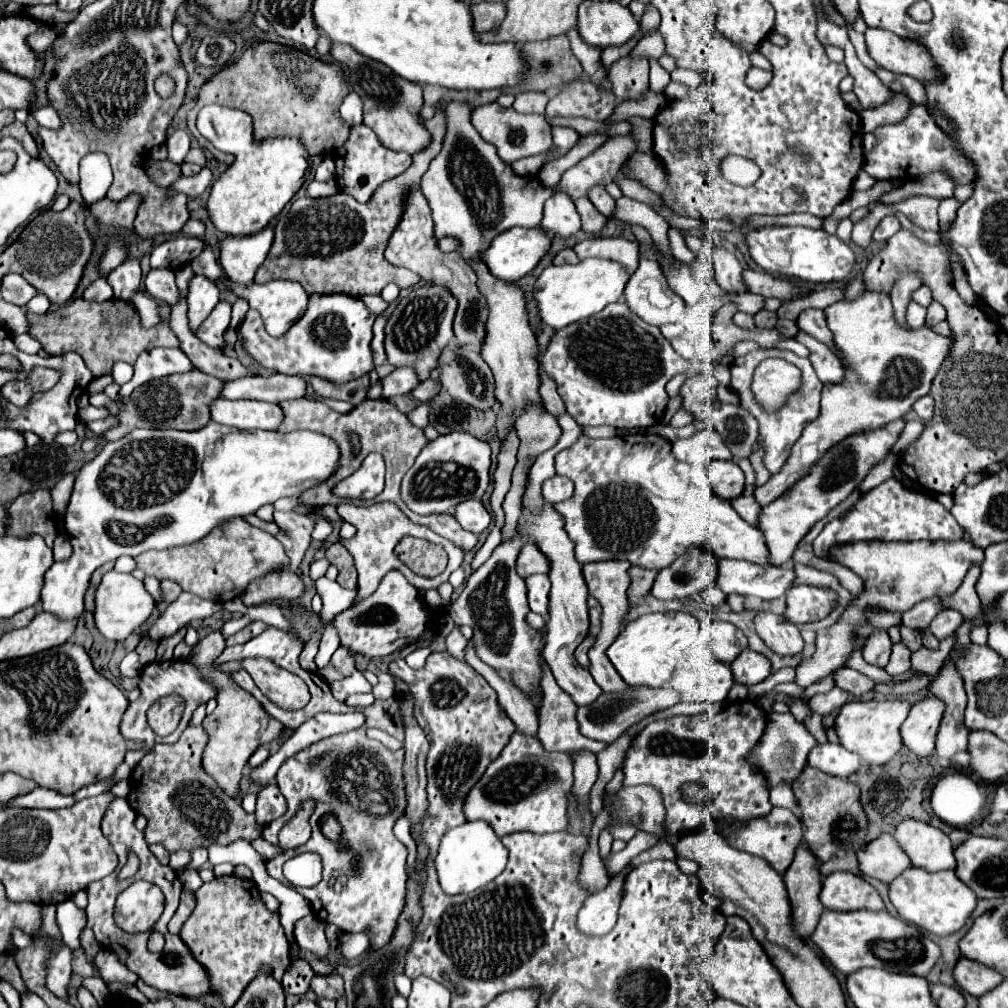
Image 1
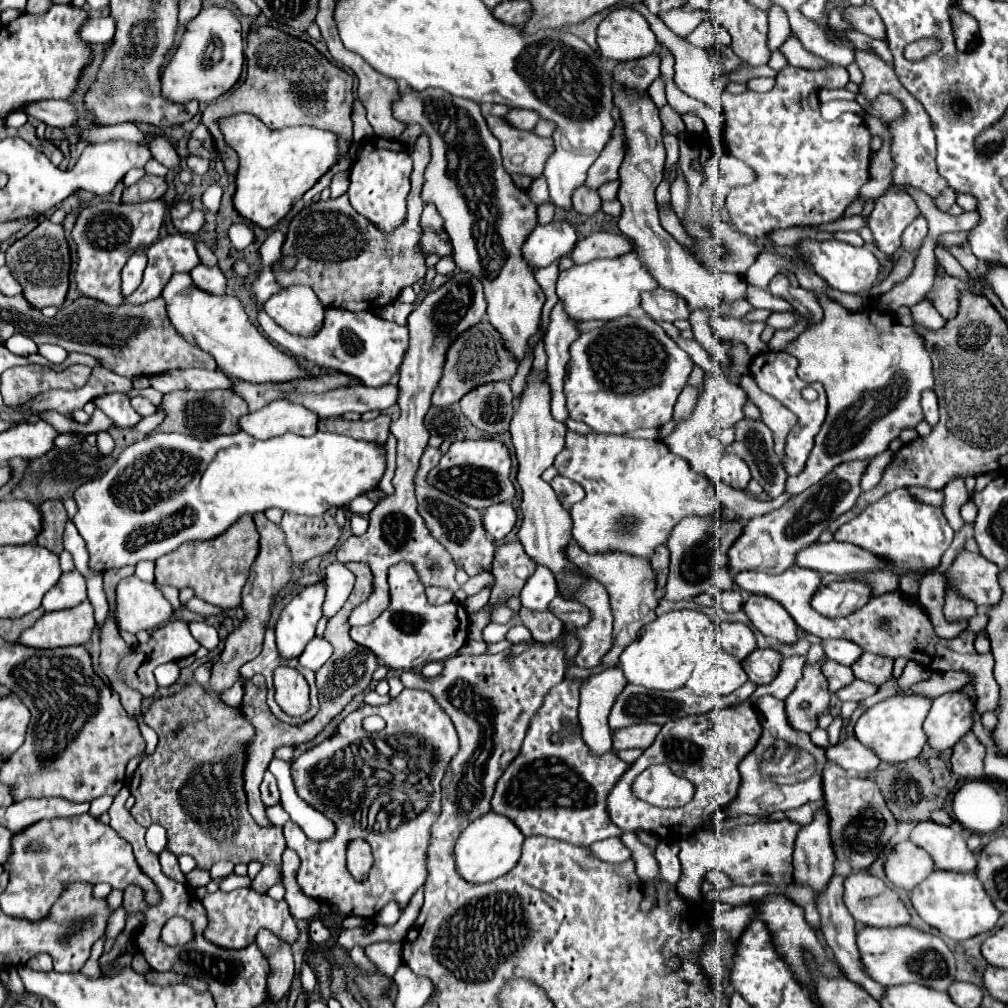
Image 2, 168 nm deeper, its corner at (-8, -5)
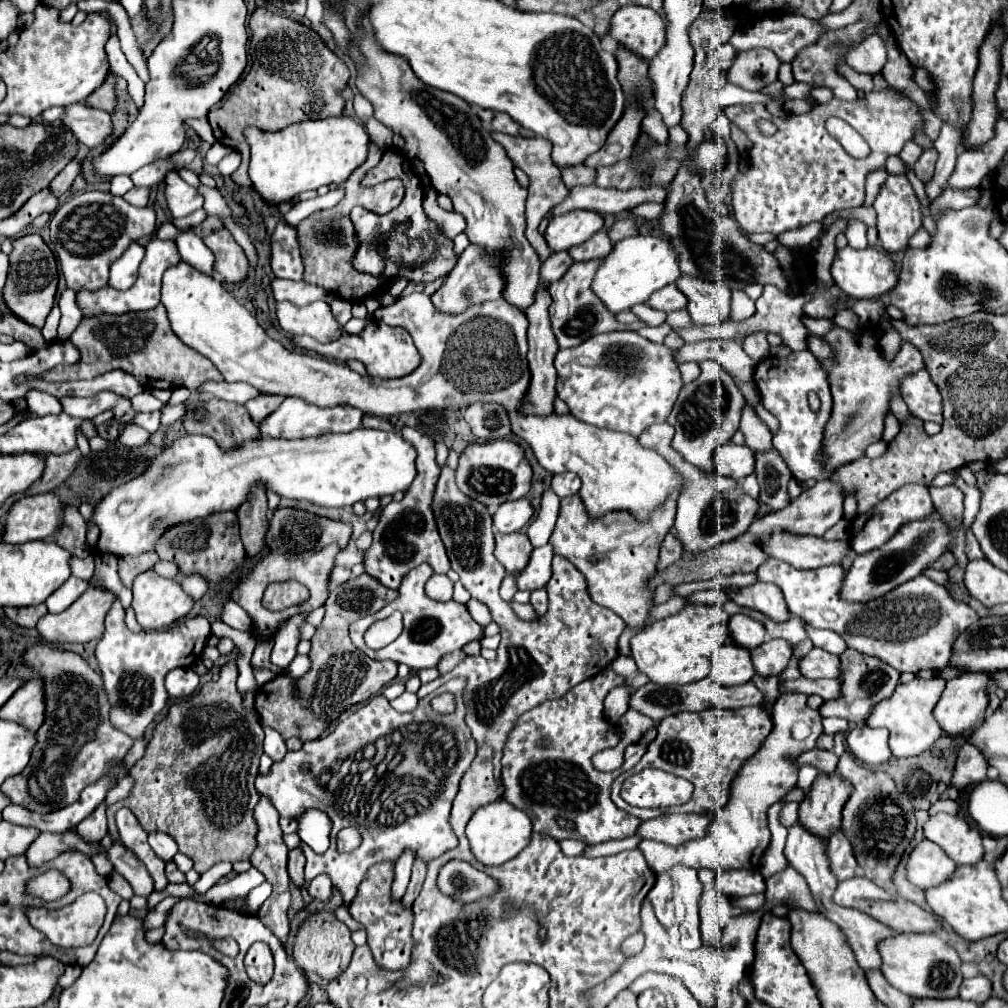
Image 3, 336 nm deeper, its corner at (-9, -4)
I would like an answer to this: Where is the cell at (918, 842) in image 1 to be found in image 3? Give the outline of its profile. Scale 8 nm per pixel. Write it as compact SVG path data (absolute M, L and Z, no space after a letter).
M935 814L925 822L923 834L941 846L955 864L977 864L983 860L981 832L963 816Z

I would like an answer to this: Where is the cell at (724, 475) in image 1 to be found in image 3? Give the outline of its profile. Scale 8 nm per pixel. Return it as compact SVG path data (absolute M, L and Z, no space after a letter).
M723 444L721 448L715 450L713 462L721 476L727 476L733 480L743 480L745 476L753 474L755 456L753 456L753 450L747 446Z

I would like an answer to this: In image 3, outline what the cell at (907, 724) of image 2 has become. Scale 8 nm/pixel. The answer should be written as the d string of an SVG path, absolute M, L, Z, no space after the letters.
M913 678L907 684L899 684L893 692L893 696L881 700L881 704L877 704L871 712L871 716L867 718L867 726L869 728L887 728L889 730L889 748L893 752L895 758L907 758L907 756L917 756L921 752L925 752L939 736L941 736L941 728L939 724L933 720L933 708L941 696L945 688L945 680L941 678L931 678L931 680L923 680L923 678Z

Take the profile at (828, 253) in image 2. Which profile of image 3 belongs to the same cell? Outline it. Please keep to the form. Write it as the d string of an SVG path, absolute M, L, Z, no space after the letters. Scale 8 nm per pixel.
M845 246L837 250L835 260L831 264L831 276L835 284L851 298L873 298L881 296L897 286L897 274L895 274L895 264L889 258L887 252L875 250L875 248L863 248L855 250L851 246Z

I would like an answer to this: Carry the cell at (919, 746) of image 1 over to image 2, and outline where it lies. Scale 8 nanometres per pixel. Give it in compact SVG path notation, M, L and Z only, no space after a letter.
M944 693L938 699L934 699L932 709L924 721L924 731L928 733L928 745L946 751L960 741L968 731L972 731L974 719L974 699L964 693Z

